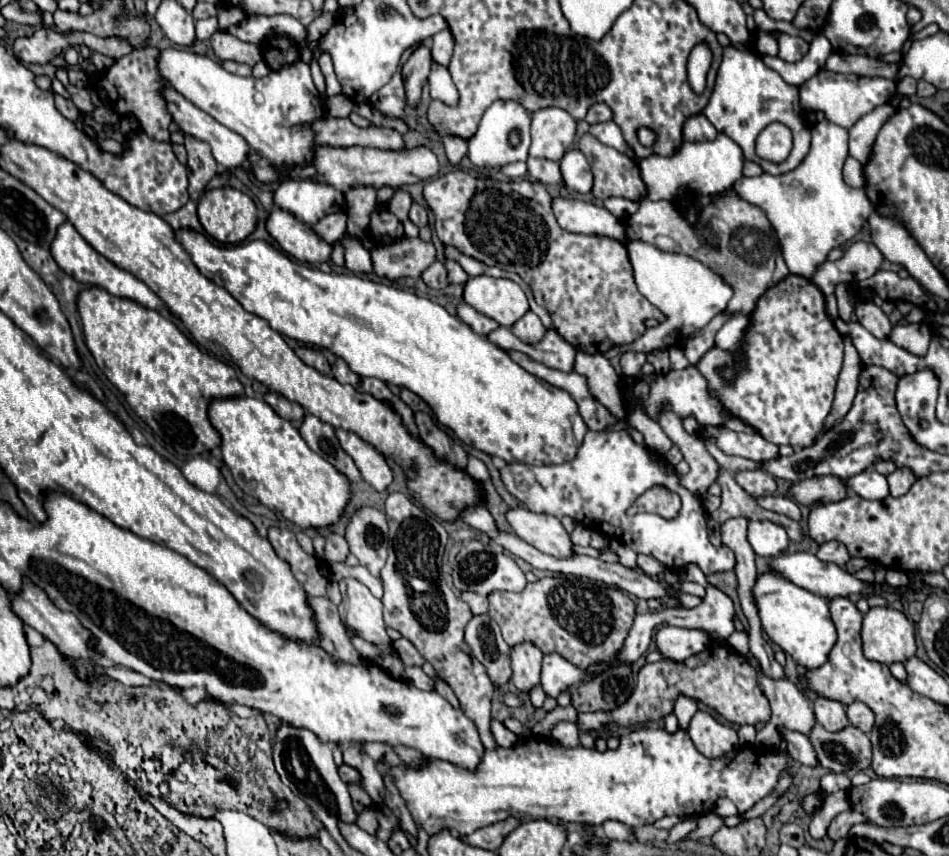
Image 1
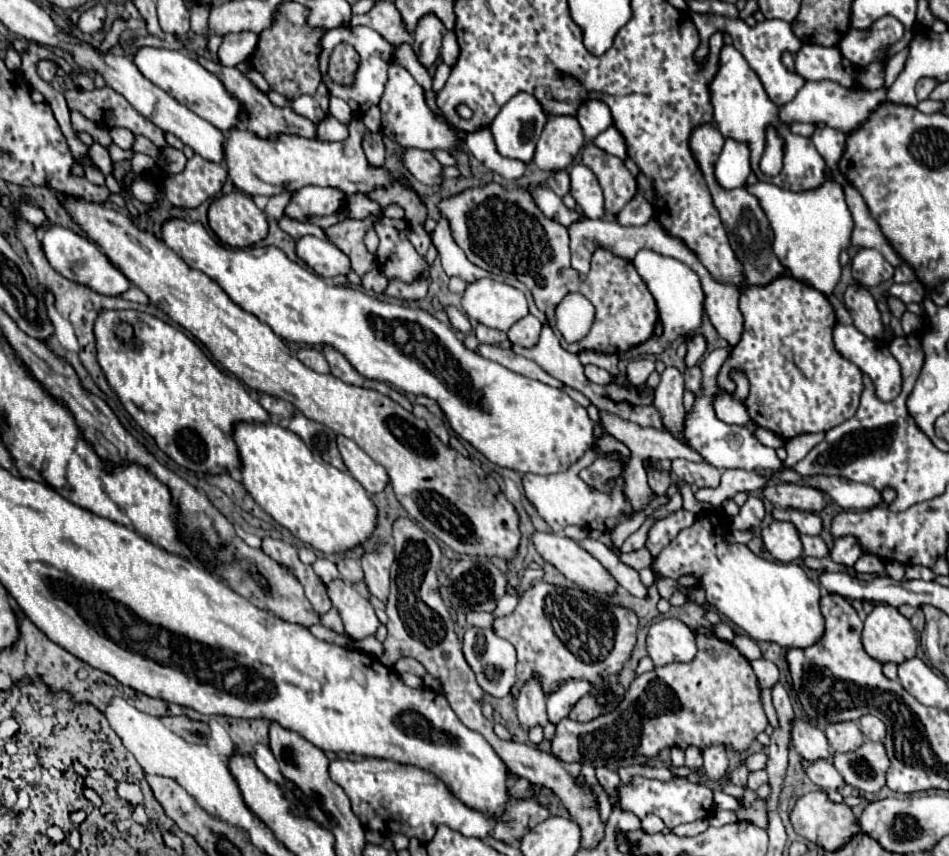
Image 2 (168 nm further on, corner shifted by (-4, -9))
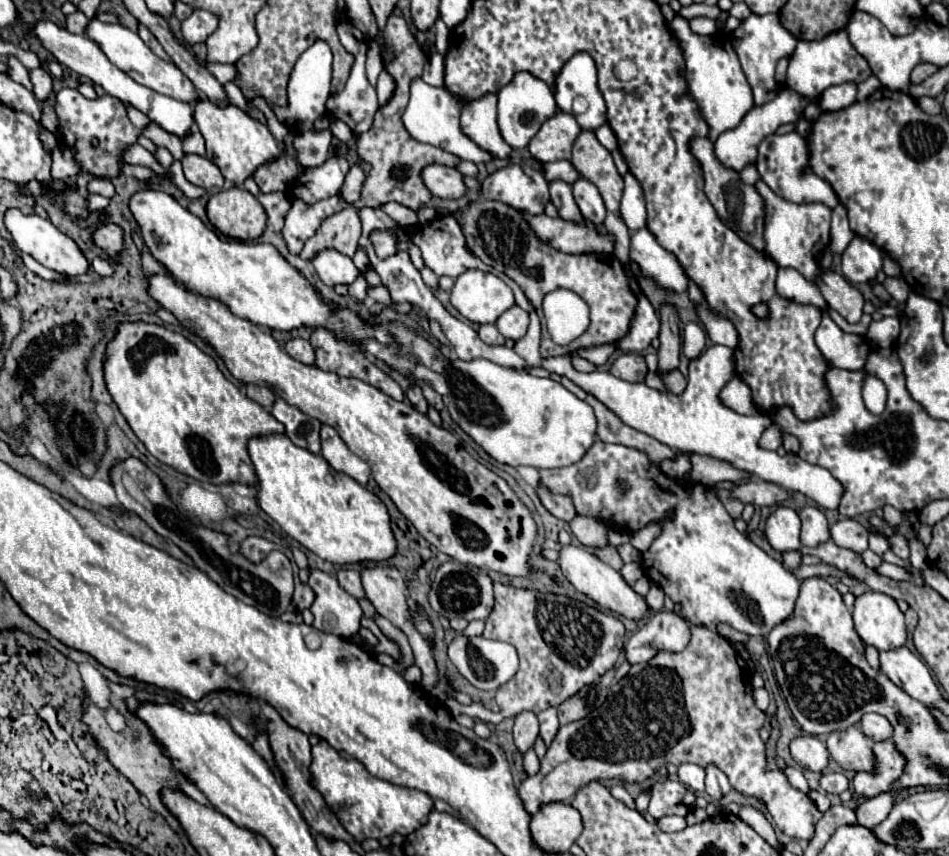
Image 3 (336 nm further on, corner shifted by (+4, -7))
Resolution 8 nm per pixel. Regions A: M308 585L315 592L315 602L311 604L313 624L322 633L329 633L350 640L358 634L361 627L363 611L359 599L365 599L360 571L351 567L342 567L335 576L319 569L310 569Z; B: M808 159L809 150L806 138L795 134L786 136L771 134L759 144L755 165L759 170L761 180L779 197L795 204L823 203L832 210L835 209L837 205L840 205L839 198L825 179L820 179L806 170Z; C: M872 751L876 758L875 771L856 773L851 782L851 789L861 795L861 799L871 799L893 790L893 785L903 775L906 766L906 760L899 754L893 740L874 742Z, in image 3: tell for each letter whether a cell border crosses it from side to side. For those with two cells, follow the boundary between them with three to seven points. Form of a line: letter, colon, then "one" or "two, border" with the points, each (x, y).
A: two, border (335, 575), (338, 583), (358, 599)
B: one
C: one

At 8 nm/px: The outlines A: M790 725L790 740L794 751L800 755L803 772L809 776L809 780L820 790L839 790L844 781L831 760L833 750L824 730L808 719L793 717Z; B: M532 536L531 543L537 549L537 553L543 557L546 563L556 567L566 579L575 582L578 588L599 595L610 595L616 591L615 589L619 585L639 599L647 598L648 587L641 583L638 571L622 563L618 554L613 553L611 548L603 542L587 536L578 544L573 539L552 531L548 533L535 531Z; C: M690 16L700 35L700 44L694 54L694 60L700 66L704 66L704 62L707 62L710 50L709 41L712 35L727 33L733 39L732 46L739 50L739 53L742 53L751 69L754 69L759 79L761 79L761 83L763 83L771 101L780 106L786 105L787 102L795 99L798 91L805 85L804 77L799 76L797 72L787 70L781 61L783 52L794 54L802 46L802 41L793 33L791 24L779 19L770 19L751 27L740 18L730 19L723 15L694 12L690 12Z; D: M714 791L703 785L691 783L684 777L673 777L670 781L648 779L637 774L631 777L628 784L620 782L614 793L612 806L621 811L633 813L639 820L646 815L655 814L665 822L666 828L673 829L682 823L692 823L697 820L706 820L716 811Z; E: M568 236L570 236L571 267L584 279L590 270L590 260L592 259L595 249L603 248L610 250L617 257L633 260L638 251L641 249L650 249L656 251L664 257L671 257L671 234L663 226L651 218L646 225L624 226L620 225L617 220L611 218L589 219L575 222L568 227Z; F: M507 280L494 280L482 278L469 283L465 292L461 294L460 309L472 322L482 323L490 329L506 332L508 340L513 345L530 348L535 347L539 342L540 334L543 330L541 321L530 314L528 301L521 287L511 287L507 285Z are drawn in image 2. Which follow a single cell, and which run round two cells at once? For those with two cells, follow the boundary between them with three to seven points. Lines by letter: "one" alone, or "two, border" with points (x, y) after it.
A: two, border (800, 758), (803, 757), (808, 760), (830, 759)
B: two, border (579, 546), (582, 546), (618, 584)
C: one
D: one
E: one
F: two, border (529, 314), (519, 318), (507, 332)

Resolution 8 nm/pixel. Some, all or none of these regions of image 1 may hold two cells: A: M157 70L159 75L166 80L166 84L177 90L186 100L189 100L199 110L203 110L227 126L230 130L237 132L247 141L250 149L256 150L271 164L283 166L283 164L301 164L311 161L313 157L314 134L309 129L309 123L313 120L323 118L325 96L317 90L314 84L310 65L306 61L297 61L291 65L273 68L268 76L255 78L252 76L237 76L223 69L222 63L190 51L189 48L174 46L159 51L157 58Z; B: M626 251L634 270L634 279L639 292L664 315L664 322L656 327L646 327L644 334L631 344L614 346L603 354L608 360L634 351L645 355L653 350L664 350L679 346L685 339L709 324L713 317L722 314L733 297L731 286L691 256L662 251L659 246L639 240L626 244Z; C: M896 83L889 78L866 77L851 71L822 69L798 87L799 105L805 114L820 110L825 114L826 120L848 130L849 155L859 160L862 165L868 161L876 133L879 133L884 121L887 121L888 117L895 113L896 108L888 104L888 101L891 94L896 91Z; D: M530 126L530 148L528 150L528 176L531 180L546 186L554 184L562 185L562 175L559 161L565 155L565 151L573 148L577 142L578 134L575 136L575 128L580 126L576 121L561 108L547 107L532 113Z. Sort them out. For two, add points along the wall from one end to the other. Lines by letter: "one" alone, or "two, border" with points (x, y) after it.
A: one
B: one
C: two, border (887, 103), (877, 105), (863, 115), (848, 130)
D: two, border (528, 157), (540, 157), (558, 162)

